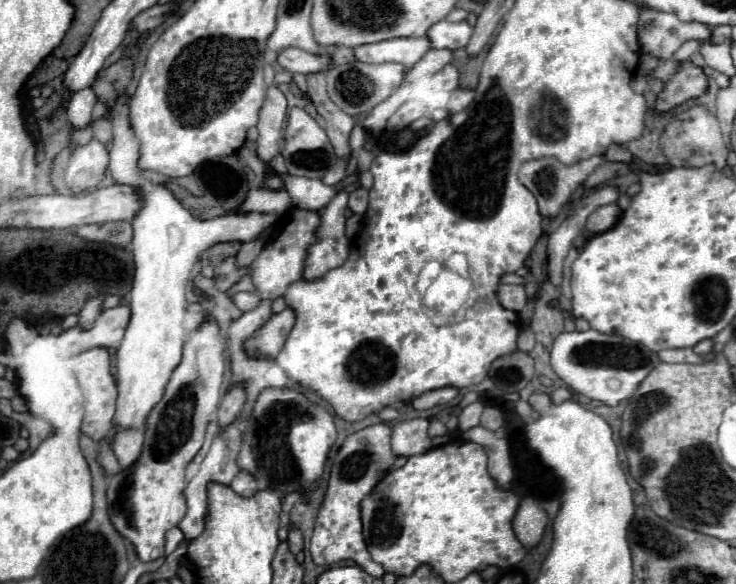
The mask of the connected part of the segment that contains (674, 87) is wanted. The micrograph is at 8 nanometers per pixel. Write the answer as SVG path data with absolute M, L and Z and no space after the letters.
M685 60L677 66L675 74L665 82L665 88L657 96L653 110L657 114L665 114L687 100L703 96L707 92L707 86L709 78L703 72L703 68L693 64L691 60Z

